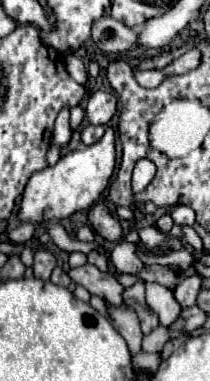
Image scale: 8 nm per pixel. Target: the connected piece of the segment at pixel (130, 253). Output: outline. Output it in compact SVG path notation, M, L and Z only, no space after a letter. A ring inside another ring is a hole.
M120 240L112 252L110 252L110 262L112 266L122 272L122 274L136 274L142 270L142 260L138 258L136 254L136 248L140 244L132 244L132 242L126 242L126 240Z

